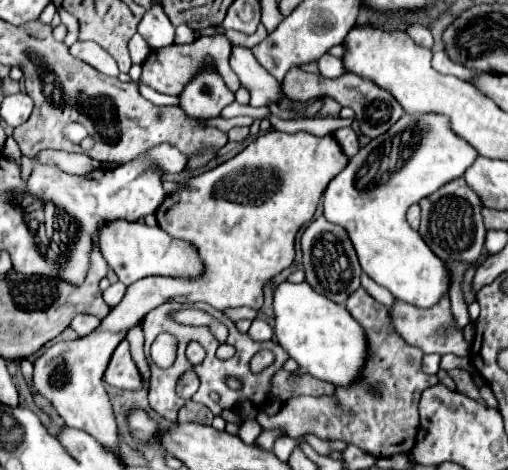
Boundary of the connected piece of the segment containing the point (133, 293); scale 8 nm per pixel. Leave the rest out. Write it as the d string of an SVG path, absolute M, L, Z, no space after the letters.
M270 130L228 162L194 176L188 182L190 188L170 194L156 210L156 216L158 226L172 238L184 238L200 250L206 262L204 278L184 282L178 278L150 276L128 286L122 302L110 310L92 334L76 340L60 340L34 360L32 386L36 392L56 408L66 426L88 432L102 446L118 454L116 420L104 390L104 372L118 342L150 310L168 300L188 304L206 302L216 310L238 306L260 310L264 284L292 266L298 230L312 220L328 182L346 164L348 156L330 134L314 136L310 132L286 134Z

